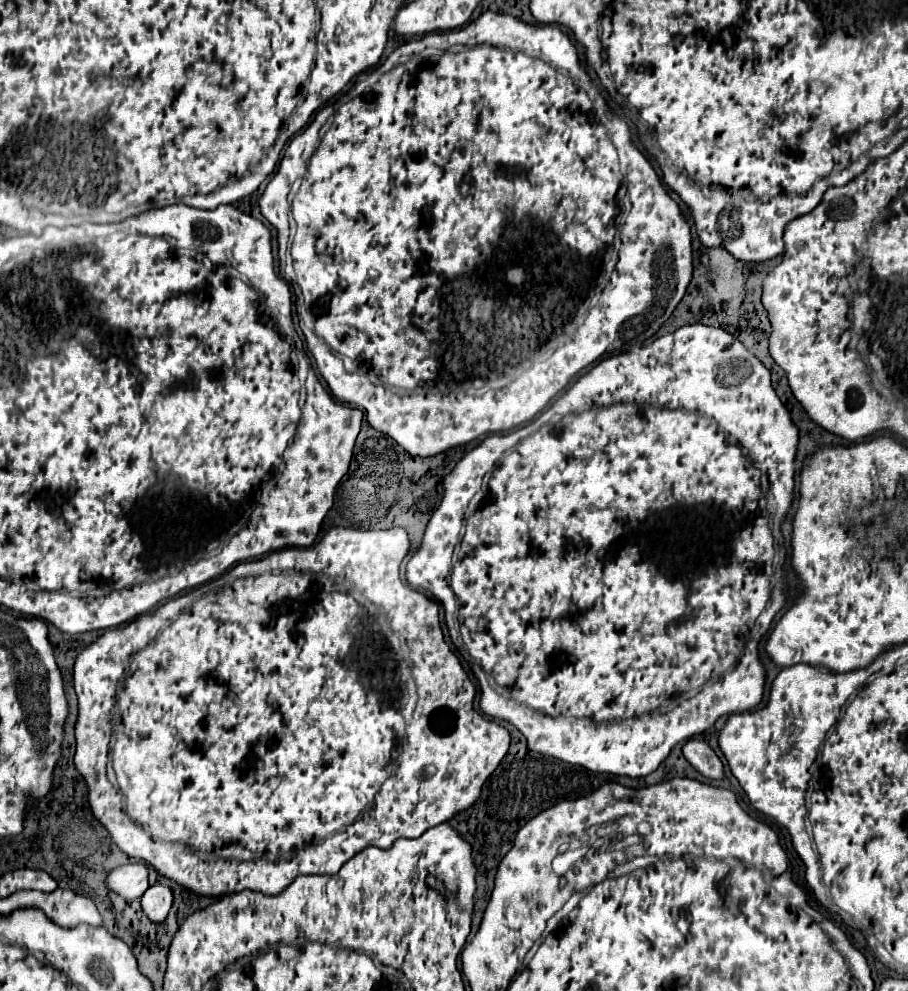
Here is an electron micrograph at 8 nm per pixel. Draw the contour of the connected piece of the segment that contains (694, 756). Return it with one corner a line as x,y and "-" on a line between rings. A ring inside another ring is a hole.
690,739
682,747
688,763
706,779
724,779
724,765
712,747
702,739

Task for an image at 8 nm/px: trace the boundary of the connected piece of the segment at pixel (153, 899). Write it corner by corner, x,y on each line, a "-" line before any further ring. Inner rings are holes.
156,883
142,895
142,911
148,915
150,921
162,923
172,909
172,901
174,901
172,889
168,885

